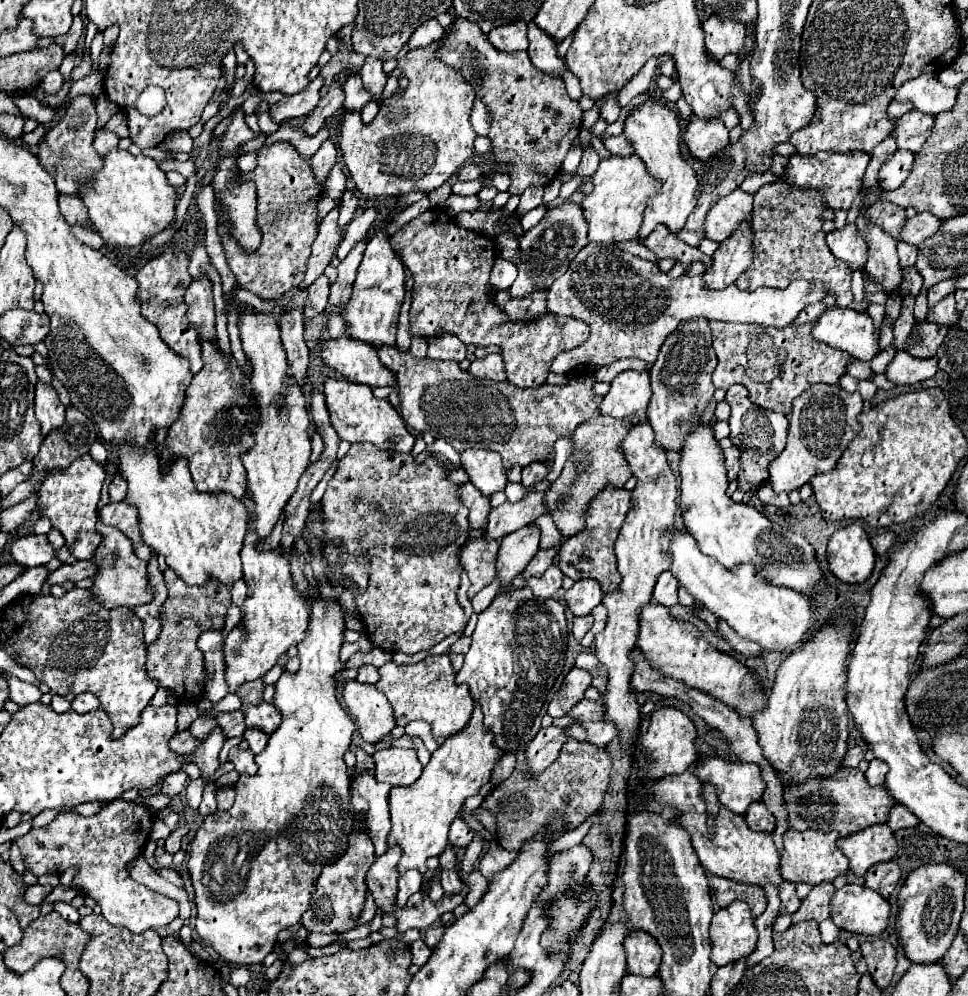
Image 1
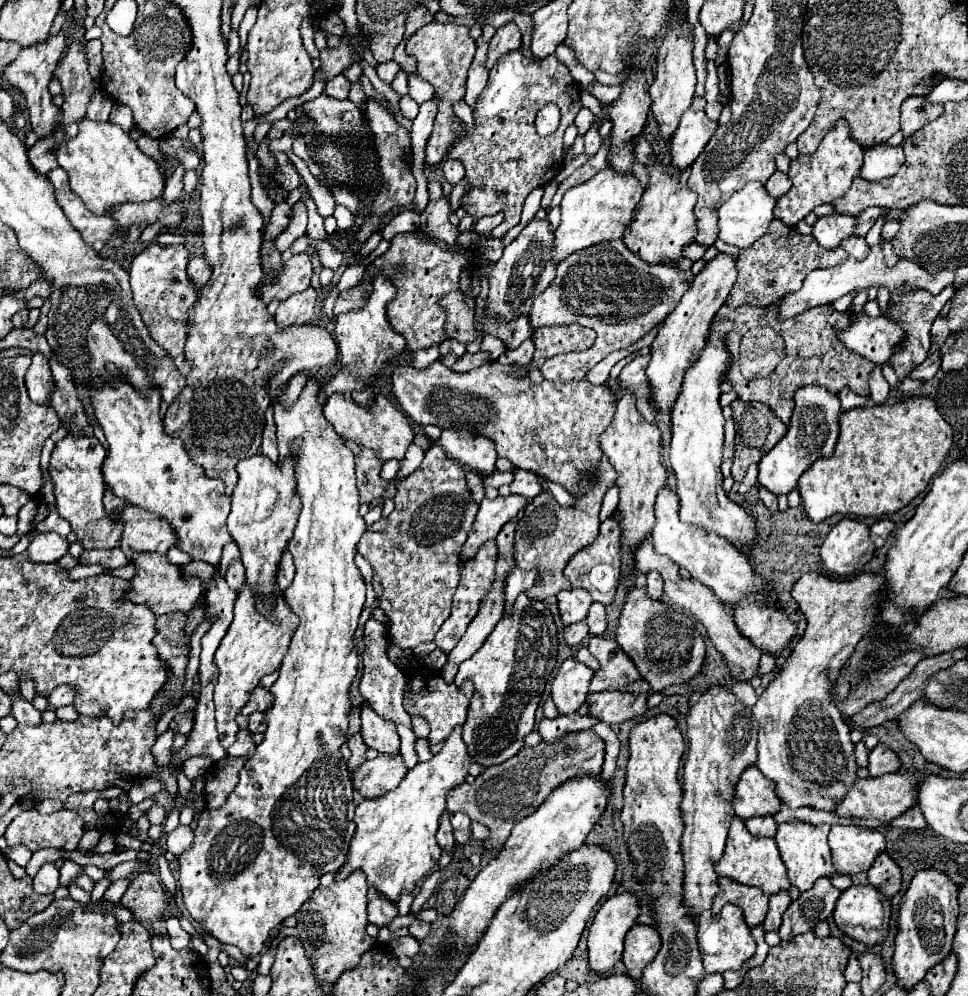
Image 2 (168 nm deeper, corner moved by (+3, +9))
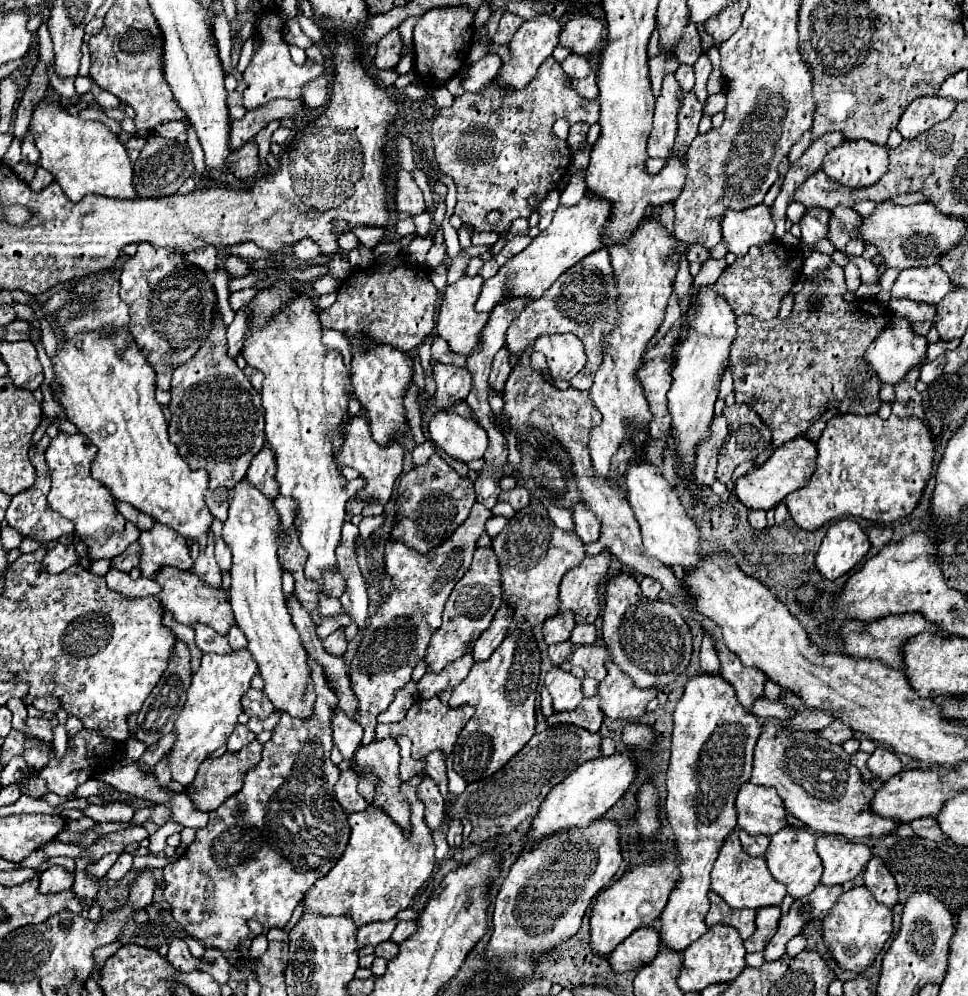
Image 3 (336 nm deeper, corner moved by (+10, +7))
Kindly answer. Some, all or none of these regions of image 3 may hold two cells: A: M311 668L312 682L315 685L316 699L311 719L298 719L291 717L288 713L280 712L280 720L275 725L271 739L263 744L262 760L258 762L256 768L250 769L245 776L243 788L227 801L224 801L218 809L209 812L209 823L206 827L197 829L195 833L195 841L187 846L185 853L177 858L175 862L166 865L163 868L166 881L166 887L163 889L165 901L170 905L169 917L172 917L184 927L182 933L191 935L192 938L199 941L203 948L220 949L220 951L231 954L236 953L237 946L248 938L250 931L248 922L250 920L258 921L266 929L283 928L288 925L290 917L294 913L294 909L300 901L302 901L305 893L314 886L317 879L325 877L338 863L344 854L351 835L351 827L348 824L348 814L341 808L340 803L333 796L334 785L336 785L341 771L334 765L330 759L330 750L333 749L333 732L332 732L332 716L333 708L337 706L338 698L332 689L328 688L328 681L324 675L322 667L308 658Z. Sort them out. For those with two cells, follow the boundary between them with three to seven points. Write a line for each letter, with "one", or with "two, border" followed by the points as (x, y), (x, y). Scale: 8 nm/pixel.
A: one

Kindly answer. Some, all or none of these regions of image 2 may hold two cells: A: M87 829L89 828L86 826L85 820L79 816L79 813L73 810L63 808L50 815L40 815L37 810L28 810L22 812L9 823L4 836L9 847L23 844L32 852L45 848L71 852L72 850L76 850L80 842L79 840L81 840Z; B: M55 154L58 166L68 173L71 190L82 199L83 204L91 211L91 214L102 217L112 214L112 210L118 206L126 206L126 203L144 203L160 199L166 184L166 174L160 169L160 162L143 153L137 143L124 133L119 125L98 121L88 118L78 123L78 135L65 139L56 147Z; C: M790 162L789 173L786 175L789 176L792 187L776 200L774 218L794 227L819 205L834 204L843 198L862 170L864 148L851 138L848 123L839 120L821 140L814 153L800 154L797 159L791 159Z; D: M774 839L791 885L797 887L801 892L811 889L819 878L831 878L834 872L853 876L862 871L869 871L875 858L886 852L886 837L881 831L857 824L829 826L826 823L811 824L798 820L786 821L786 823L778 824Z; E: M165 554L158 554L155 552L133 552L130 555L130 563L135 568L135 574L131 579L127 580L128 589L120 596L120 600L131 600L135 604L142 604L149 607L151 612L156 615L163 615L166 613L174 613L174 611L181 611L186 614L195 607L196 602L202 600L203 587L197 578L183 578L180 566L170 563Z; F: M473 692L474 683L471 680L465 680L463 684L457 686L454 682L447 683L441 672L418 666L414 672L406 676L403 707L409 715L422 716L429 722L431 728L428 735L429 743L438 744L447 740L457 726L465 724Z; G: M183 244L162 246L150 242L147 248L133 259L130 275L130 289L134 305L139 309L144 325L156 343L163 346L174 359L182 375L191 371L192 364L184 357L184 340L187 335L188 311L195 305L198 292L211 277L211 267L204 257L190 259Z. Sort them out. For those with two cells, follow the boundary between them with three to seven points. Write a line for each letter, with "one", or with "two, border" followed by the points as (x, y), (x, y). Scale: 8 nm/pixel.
A: one
B: one
C: one
D: two, border (830, 826), (827, 833), (827, 843), (835, 871)
E: one
F: one
G: two, border (190, 259), (186, 265), (186, 275), (198, 291)

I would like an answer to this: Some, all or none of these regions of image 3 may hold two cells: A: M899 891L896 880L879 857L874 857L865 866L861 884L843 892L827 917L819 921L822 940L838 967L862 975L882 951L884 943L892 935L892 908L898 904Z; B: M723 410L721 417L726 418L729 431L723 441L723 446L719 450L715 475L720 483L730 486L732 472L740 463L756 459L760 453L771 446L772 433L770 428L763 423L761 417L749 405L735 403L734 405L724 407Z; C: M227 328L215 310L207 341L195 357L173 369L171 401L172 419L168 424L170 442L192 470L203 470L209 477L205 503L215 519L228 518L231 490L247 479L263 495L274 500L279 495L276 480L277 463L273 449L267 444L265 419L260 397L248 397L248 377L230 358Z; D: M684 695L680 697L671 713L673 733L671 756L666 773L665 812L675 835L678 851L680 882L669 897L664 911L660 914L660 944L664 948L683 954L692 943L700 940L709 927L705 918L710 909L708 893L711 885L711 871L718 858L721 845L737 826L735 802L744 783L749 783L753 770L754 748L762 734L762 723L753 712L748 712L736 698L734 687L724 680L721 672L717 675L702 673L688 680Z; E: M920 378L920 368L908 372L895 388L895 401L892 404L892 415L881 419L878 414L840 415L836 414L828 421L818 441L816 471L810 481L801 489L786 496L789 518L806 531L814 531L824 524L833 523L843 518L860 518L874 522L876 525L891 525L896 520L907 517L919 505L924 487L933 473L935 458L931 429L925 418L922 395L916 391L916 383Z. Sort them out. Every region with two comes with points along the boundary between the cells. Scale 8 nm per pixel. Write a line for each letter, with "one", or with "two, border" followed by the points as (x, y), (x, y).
A: two, border (861, 884), (879, 902), (891, 908)
B: one
C: two, border (266, 443), (251, 460), (245, 478)
D: one
E: two, border (893, 414), (901, 417), (917, 416), (925, 423)

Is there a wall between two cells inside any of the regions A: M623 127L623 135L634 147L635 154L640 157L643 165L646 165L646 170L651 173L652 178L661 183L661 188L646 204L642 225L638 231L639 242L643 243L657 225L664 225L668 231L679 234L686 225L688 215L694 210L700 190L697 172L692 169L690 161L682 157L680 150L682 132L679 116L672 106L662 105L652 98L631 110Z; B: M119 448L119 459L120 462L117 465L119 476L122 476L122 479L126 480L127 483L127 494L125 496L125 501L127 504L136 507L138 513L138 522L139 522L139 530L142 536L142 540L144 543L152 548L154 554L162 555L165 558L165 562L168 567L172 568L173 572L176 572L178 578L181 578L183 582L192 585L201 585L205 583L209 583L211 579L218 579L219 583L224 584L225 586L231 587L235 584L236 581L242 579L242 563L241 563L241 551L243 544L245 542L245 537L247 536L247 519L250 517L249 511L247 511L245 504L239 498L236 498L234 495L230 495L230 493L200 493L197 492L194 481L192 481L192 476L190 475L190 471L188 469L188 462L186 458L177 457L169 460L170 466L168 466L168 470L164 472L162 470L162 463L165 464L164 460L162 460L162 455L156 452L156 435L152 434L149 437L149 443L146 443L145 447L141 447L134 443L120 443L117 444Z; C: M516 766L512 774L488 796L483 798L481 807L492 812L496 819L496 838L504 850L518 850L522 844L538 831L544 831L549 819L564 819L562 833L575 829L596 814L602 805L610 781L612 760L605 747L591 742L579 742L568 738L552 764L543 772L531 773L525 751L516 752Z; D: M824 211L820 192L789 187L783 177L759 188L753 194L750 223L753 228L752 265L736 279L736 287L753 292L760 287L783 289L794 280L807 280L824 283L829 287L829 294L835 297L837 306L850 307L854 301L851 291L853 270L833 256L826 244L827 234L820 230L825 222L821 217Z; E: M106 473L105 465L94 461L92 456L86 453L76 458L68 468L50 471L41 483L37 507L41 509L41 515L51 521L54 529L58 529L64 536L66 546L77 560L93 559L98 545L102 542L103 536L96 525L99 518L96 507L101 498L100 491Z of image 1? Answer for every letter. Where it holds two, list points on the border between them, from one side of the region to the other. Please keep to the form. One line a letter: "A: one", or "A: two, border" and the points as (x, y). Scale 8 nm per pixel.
A: one
B: one
C: one
D: one
E: one

